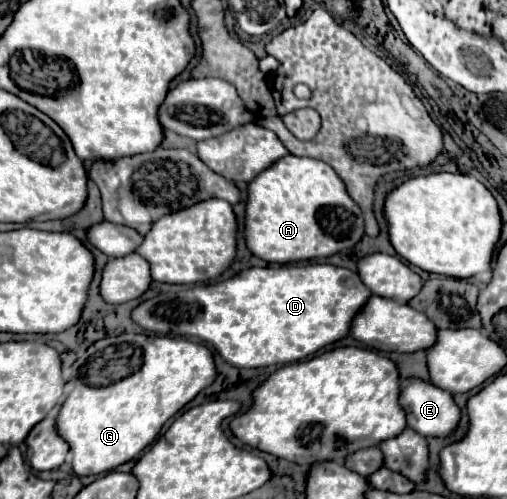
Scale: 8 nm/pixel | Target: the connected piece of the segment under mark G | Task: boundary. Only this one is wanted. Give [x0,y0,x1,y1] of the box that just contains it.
[56,334,216,476]

